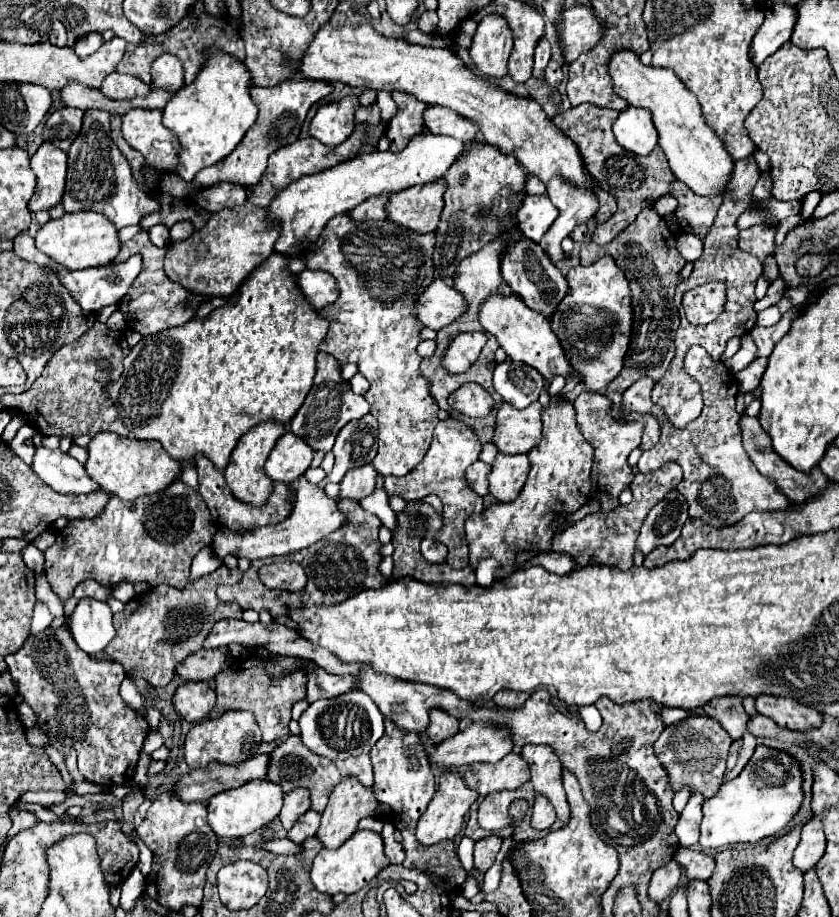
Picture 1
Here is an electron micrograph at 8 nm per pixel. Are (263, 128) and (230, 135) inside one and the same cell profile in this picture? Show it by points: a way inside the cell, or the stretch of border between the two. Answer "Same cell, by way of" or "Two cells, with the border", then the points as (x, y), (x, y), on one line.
Two cells, with the border (220, 161), (237, 149), (249, 128), (257, 121), (258, 108), (254, 102)

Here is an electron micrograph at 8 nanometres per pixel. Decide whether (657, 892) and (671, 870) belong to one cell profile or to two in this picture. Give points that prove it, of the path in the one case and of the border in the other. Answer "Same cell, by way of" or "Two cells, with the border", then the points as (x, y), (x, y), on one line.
Same cell, by way of (666, 882)

